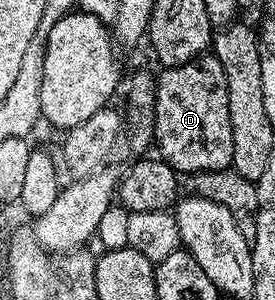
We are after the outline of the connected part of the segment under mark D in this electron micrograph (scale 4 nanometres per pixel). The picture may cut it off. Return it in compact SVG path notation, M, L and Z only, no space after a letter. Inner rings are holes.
M205 55L195 57L190 63L182 63L173 69L164 69L161 77L155 78L156 83L156 122L152 128L154 134L155 148L160 148L159 156L167 161L177 174L187 175L197 173L198 171L218 171L219 169L227 169L231 166L232 156L234 155L234 135L230 127L230 99L226 95L226 71L222 71L222 63L215 55Z

